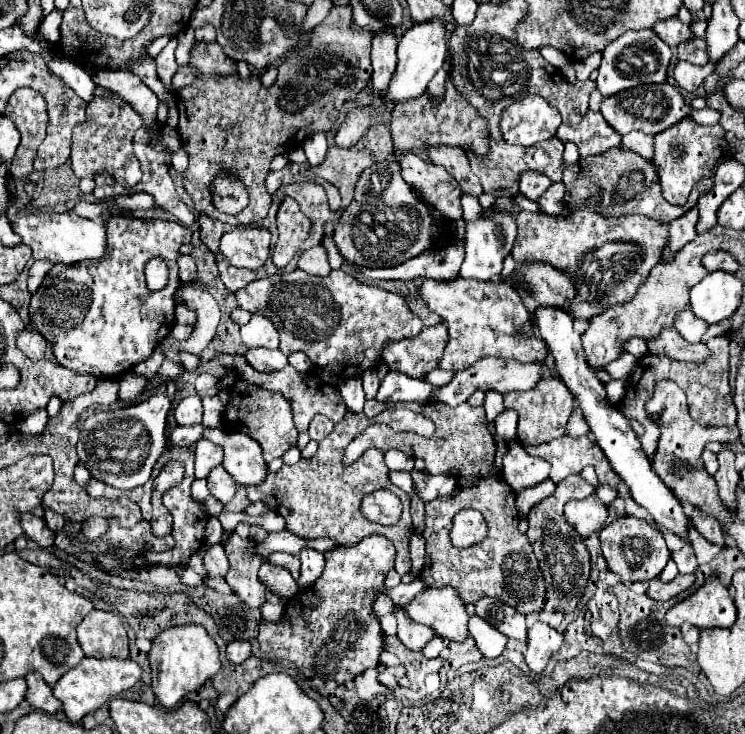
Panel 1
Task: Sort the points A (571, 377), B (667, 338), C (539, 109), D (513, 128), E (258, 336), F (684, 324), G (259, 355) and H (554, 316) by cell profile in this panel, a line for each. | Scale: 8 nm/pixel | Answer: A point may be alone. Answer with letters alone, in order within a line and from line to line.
A H
B
C D
E
F
G

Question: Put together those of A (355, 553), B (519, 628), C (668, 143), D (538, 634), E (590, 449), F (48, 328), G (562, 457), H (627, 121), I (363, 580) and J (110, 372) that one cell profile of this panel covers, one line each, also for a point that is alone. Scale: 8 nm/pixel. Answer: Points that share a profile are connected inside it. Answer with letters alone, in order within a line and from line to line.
A I
B
C
D
E G
F J
H

